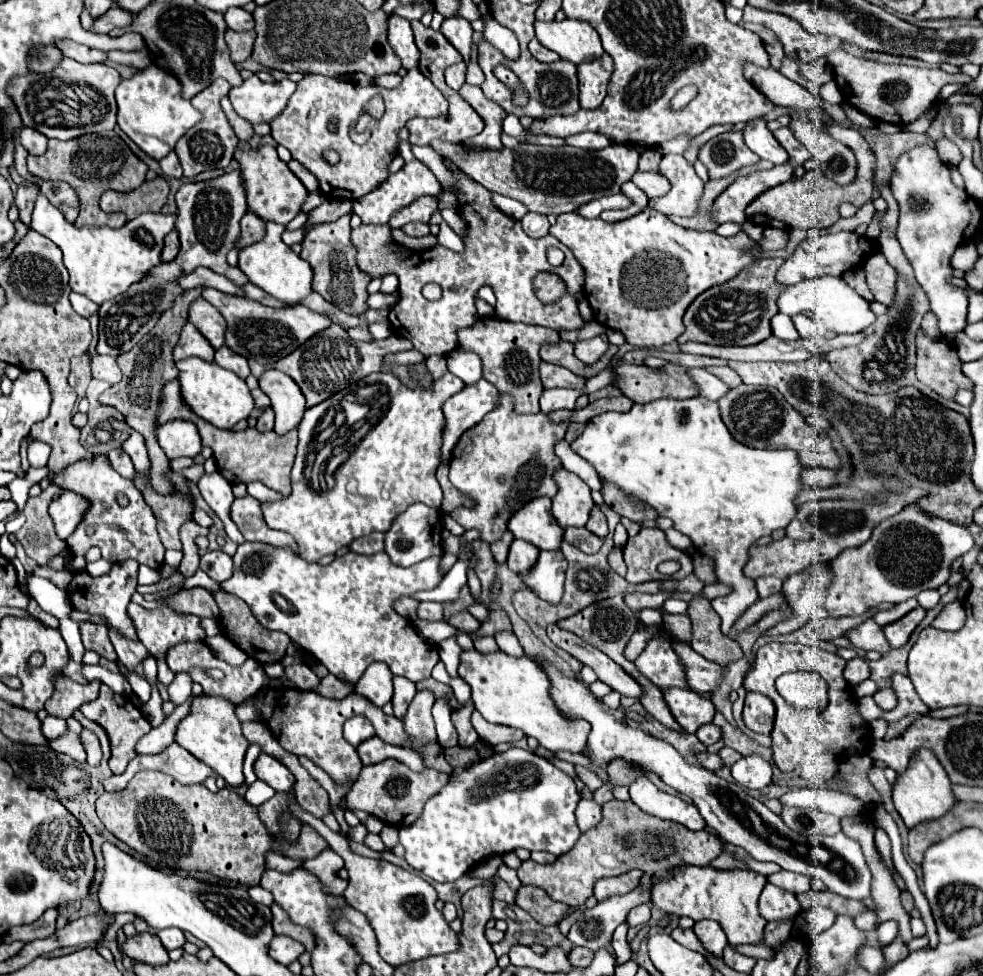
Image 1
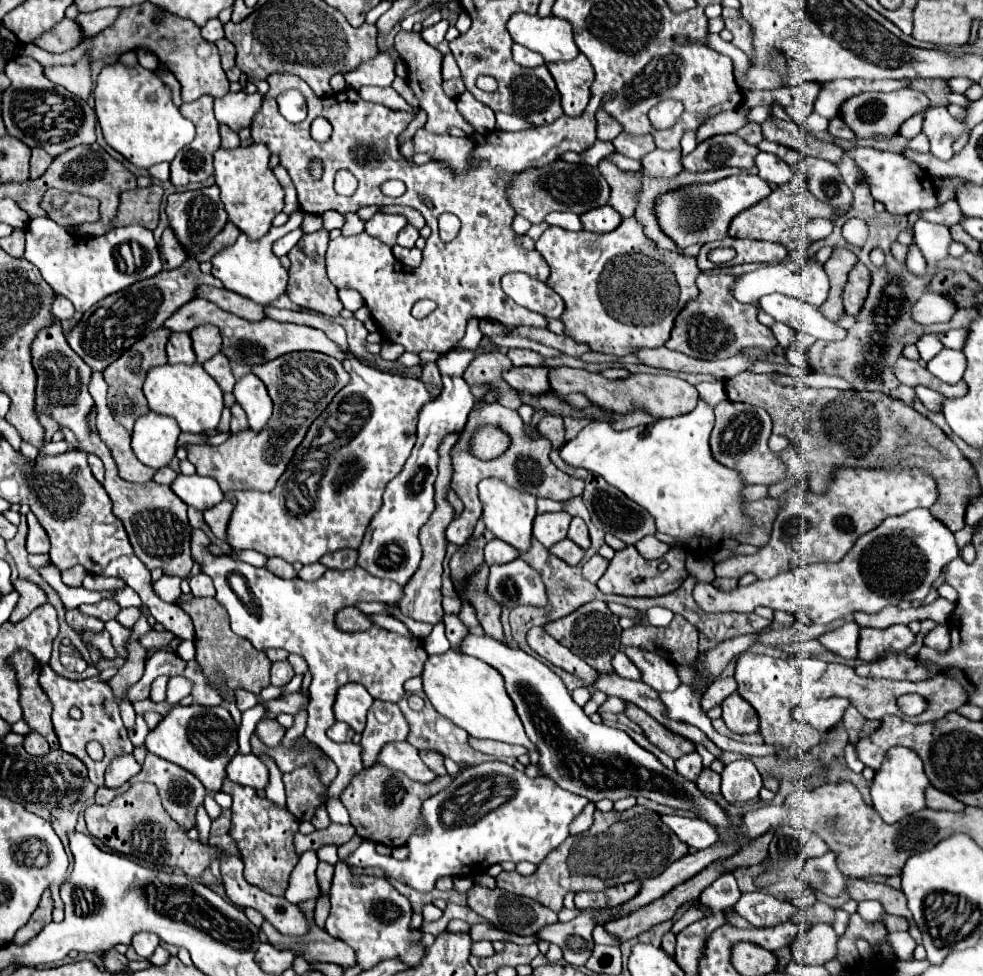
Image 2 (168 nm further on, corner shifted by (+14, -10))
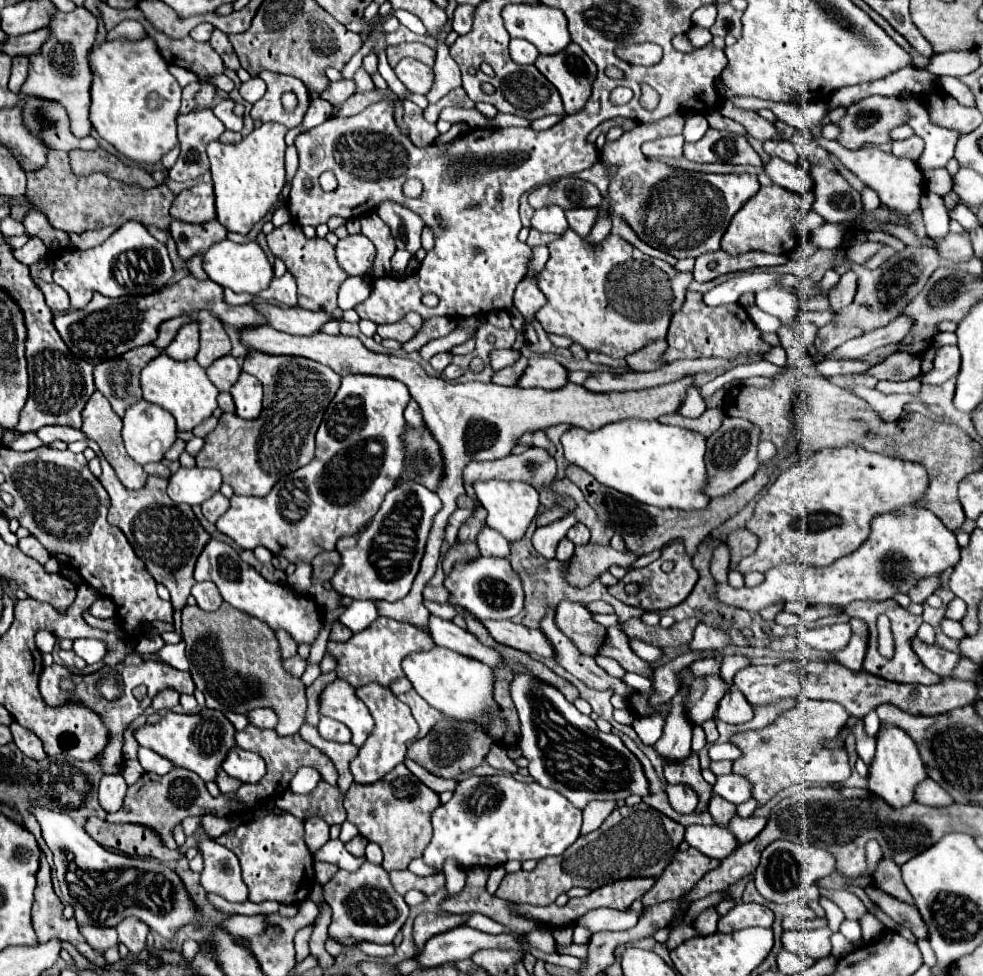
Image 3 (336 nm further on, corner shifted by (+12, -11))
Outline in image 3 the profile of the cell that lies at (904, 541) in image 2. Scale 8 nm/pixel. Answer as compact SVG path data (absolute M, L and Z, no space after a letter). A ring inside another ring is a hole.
M904 507L902 511L892 511L886 515L878 515L872 521L872 533L870 537L850 555L834 561L828 567L808 567L808 565L780 565L774 567L766 573L766 579L756 585L756 587L740 587L734 589L728 583L718 583L714 589L714 599L720 603L740 607L746 611L760 611L768 605L774 603L788 603L788 601L802 601L806 605L824 605L824 607L834 607L840 613L844 607L852 601L886 601L892 599L896 593L908 593L918 579L930 577L930 575L940 575L944 569L954 567L960 561L960 547L956 541L956 535L946 529L946 525L928 509L918 509L914 507Z

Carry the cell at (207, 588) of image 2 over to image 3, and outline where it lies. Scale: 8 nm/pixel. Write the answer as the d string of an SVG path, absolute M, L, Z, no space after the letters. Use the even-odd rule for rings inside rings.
M202 581L202 583L196 583L192 587L192 595L198 603L198 607L202 607L204 611L214 611L220 607L222 603L222 595L218 591L218 587L210 581Z

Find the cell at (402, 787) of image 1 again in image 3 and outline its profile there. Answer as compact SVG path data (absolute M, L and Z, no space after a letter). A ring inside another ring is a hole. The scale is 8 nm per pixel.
M404 763L394 767L394 771L386 773L378 783L360 785L352 783L348 793L344 795L344 809L348 813L348 821L352 821L360 835L368 841L374 841L382 847L384 861L382 867L386 871L406 869L410 859L422 857L422 851L430 843L432 823L430 815L440 805L438 793L420 783Z

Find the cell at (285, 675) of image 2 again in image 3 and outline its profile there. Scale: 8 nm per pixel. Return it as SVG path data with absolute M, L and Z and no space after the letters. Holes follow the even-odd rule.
M296 655L296 657L290 657L290 659L284 659L284 669L286 669L290 675L300 677L300 675L304 673L304 669L306 669L306 661L300 659L298 655Z

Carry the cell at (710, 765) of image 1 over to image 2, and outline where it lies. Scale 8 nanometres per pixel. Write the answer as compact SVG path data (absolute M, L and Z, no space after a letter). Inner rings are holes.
M704 768L696 786L704 792L704 794L720 794L720 774L712 772L710 768Z

